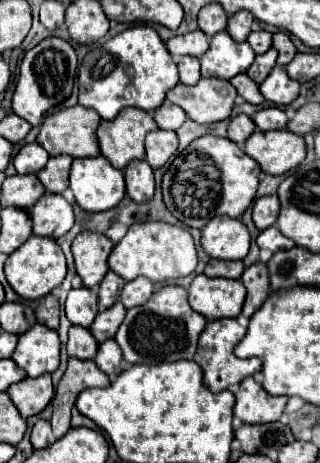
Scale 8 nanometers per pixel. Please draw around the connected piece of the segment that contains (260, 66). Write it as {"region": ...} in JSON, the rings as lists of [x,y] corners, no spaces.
{"region":[[[272,47],[270,51],[262,53],[262,55],[256,55],[252,67],[248,69],[248,77],[254,79],[254,81],[260,85],[260,83],[266,79],[266,75],[274,69],[274,65],[276,65],[276,57],[278,57],[278,51],[276,51],[274,47]]]}

